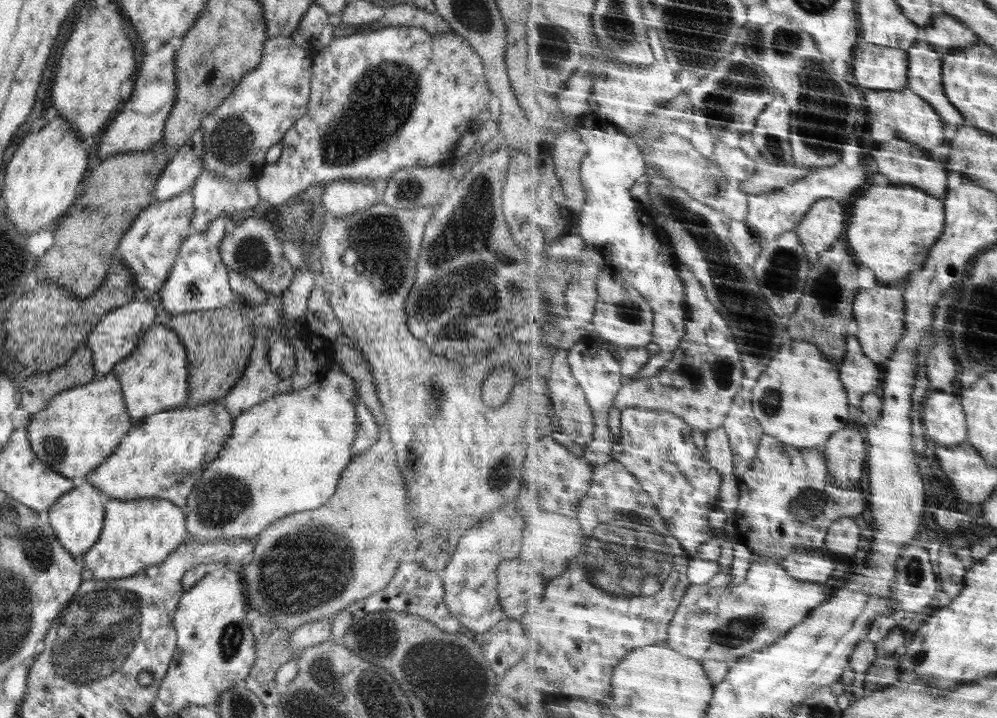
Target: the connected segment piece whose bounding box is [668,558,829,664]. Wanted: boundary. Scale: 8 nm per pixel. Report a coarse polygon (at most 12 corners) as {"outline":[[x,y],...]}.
{"outline":[[758,559],[745,581],[693,584],[668,643],[735,664],[829,601]]}

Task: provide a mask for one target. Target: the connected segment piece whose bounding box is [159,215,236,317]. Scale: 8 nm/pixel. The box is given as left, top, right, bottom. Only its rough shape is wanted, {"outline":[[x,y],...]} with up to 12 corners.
{"outline":[[230,215],[188,236],[160,301],[173,317],[235,306],[220,244]]}

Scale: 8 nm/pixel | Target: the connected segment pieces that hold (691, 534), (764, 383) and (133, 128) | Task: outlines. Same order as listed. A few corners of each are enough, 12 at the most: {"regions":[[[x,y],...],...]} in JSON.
{"regions":[[[630,407],[615,460],[693,556],[725,475],[667,410]],[[792,339],[753,390],[765,434],[826,448],[853,424],[840,370]],[[170,41],[139,58],[98,158],[150,151],[176,98]]]}

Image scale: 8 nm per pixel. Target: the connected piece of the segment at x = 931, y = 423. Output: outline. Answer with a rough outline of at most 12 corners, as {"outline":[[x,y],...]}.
{"outline":[[932,391],[924,423],[930,439],[955,447],[969,438],[956,392]]}

